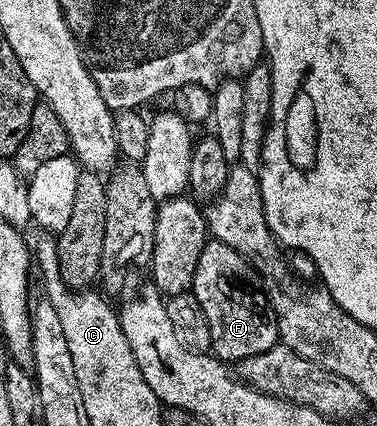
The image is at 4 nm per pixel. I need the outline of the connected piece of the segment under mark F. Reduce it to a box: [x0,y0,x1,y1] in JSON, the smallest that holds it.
[192,240,279,363]

